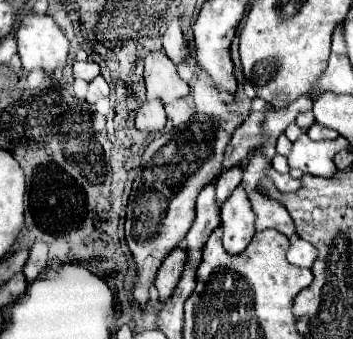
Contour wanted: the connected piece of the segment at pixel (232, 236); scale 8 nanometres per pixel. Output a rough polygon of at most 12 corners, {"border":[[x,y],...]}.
{"border":[[239,185],[221,205],[223,245],[241,253],[255,233],[249,195]]}

